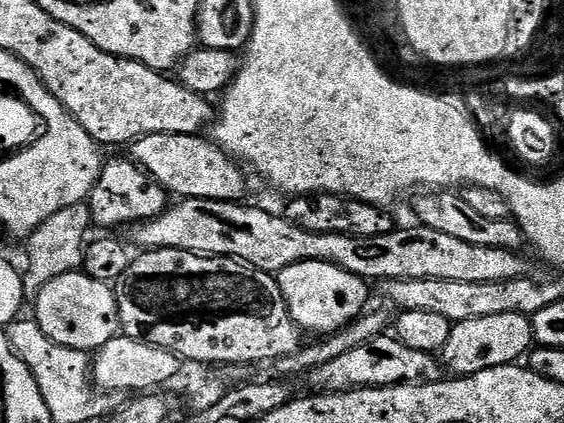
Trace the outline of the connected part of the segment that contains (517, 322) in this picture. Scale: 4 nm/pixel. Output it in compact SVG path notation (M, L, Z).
M483 315L481 319L464 319L454 325L448 343L443 347L440 360L451 374L471 377L492 367L504 367L521 362L529 354L534 340L534 322L516 315Z

